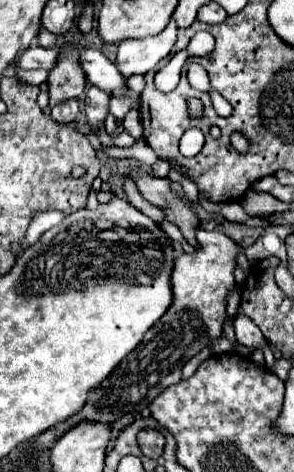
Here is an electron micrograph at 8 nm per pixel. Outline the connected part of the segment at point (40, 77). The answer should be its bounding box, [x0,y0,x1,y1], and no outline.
[16,70,48,86]

